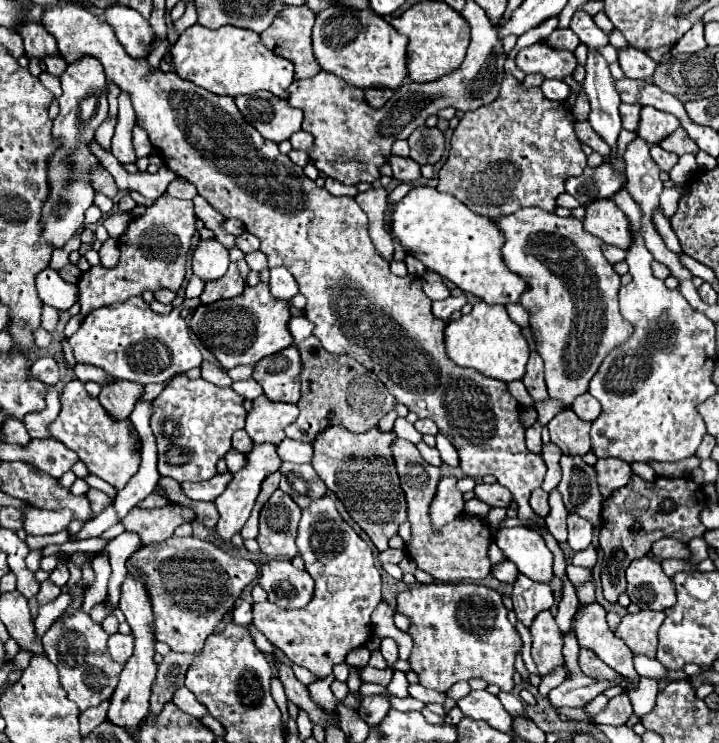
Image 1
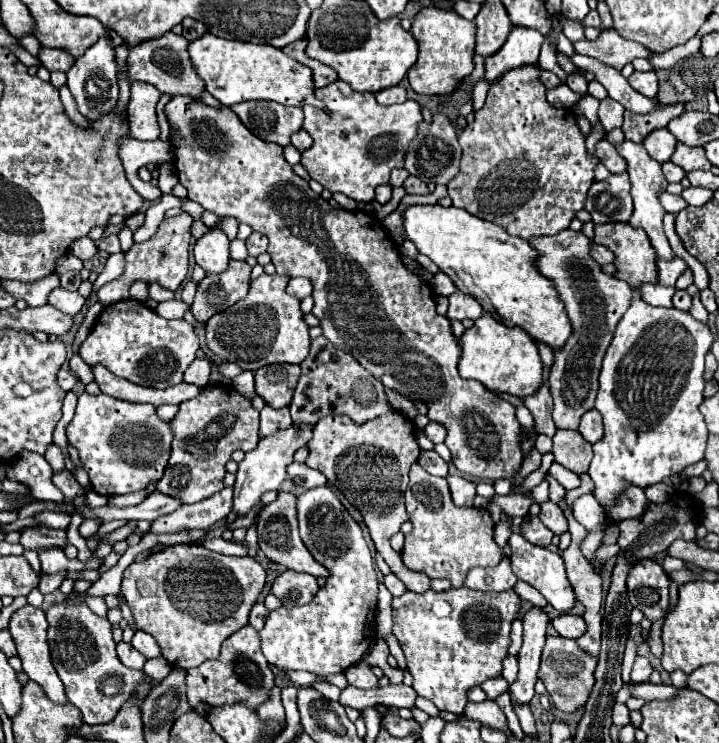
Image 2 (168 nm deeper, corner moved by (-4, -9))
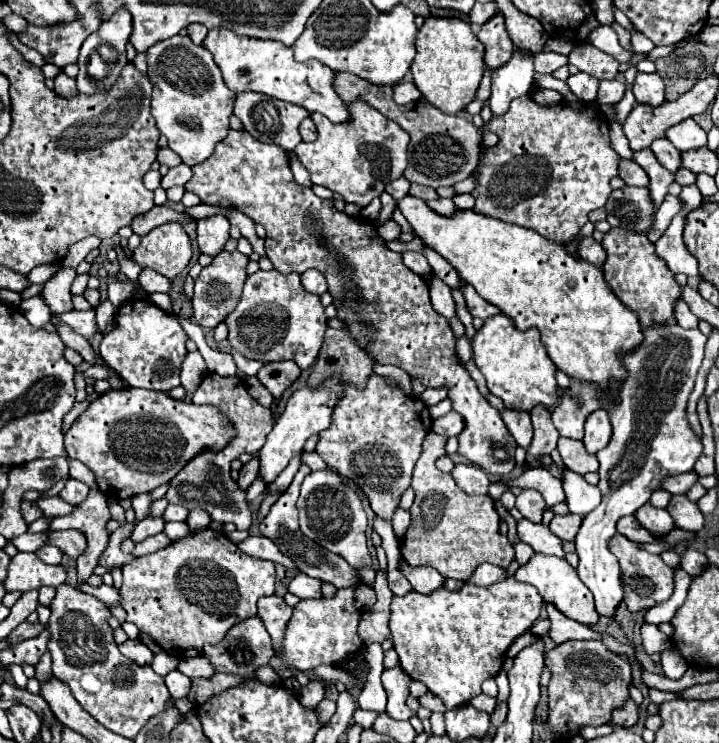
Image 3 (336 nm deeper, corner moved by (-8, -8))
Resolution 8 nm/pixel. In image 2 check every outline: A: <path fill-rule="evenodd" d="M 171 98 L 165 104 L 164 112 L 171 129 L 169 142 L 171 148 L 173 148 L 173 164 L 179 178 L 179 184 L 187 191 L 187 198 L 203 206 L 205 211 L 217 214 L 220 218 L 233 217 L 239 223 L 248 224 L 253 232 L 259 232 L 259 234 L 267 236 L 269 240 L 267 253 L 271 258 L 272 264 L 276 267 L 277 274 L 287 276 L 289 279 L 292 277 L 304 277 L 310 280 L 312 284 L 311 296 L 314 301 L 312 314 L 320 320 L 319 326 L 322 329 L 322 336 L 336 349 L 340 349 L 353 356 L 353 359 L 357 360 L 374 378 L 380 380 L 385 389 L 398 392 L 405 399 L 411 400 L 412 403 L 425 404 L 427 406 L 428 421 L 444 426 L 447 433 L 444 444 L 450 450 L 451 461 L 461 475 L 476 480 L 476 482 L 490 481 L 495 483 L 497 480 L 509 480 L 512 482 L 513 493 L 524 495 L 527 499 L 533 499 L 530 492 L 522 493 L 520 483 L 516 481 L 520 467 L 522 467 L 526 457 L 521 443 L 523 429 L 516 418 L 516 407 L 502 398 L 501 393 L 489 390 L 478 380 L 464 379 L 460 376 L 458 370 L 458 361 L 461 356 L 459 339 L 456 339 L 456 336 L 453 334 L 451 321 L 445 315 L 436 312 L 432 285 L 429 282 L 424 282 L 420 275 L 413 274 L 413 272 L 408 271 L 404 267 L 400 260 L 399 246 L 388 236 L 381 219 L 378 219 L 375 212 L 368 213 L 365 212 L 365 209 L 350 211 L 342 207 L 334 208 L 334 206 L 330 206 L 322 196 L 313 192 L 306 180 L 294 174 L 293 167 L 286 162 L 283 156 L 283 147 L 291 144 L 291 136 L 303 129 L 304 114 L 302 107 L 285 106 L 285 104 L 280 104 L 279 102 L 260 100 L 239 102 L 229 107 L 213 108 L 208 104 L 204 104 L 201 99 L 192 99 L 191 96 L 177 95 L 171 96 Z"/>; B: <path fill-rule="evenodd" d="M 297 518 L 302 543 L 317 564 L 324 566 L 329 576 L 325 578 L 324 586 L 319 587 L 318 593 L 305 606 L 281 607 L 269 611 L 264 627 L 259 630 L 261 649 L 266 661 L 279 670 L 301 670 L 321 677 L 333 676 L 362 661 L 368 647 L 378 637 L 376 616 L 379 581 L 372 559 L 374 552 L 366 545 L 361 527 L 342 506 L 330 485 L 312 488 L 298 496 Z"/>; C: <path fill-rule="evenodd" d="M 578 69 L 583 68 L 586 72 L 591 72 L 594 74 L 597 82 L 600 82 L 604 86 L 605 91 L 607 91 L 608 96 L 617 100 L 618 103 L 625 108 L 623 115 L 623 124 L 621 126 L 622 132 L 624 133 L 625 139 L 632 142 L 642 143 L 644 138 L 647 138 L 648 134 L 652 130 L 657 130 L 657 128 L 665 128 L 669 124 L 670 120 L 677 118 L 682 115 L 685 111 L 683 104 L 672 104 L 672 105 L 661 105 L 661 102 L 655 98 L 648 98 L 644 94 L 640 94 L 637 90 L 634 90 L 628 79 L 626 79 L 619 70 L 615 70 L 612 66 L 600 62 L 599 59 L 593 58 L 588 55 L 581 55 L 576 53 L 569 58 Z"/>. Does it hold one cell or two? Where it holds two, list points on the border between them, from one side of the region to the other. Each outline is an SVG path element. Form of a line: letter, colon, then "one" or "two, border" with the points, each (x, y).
A: two, border (228, 107), (261, 139), (283, 146)
B: one
C: two, border (661, 106), (644, 114), (625, 110)

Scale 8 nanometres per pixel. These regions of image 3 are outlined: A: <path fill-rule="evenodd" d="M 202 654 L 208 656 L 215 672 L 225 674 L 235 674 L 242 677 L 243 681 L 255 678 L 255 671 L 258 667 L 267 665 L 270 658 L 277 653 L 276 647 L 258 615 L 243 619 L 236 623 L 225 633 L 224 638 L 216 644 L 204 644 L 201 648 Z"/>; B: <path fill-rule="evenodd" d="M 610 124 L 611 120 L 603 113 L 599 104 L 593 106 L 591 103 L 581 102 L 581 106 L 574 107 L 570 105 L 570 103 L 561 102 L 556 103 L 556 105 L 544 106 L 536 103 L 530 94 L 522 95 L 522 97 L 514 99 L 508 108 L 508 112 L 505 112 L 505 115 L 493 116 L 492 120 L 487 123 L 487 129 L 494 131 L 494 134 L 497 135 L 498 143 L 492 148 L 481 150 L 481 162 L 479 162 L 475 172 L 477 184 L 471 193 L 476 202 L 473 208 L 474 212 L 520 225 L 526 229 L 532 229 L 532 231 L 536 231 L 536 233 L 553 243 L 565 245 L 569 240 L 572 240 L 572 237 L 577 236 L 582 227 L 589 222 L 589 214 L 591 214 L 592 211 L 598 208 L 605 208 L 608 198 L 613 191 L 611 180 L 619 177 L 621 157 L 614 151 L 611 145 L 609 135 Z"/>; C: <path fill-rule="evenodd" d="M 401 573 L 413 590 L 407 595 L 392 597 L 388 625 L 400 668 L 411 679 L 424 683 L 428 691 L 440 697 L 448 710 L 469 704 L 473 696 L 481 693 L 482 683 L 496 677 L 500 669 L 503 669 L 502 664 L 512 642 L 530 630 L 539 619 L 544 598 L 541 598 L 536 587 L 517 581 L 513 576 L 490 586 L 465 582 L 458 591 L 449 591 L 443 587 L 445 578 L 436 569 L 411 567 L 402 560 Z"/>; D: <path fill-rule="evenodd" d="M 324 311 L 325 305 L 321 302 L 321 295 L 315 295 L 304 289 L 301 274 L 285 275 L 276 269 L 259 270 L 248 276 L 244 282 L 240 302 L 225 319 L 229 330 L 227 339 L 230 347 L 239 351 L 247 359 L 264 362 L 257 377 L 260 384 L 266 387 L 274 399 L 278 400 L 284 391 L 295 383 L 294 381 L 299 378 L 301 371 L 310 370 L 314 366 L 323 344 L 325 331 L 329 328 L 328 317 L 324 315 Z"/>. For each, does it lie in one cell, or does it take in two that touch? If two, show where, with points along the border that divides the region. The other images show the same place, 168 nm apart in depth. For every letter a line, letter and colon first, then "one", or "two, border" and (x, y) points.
A: one
B: one
C: two, border (442, 586), (427, 594), (413, 590)
D: two, border (264, 363), (272, 360), (290, 359), (301, 370)

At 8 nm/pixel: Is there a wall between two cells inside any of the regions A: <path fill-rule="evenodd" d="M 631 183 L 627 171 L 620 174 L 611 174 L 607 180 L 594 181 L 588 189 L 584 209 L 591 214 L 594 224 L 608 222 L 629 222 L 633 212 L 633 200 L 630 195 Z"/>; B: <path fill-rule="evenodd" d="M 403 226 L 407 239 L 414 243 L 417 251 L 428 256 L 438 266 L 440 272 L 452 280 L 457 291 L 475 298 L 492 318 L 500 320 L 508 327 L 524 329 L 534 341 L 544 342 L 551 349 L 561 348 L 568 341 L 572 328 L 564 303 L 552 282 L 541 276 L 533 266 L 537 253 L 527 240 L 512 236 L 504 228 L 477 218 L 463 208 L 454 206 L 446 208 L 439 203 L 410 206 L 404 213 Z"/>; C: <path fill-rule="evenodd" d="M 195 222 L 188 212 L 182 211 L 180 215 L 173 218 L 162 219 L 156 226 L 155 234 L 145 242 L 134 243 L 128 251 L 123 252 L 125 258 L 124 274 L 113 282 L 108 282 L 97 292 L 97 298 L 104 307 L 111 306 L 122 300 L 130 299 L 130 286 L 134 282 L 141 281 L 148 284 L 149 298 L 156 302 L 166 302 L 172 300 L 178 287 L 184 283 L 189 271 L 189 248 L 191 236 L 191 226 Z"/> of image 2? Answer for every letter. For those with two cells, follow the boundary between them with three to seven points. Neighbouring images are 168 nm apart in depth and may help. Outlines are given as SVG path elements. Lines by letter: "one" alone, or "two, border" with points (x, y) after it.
A: one
B: one
C: two, border (148, 285), (150, 283), (157, 283), (161, 287), (174, 292)

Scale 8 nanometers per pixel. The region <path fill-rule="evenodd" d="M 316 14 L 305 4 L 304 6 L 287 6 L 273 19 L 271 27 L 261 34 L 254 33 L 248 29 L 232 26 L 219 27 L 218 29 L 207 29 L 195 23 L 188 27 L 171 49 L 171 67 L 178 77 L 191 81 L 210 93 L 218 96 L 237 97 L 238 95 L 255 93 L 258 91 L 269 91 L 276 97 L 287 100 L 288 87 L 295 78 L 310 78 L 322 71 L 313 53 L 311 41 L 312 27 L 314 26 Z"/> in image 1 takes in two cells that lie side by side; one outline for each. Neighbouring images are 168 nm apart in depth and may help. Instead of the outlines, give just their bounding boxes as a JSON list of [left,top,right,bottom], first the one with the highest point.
[[260,4,322,78],[171,23,295,99]]

